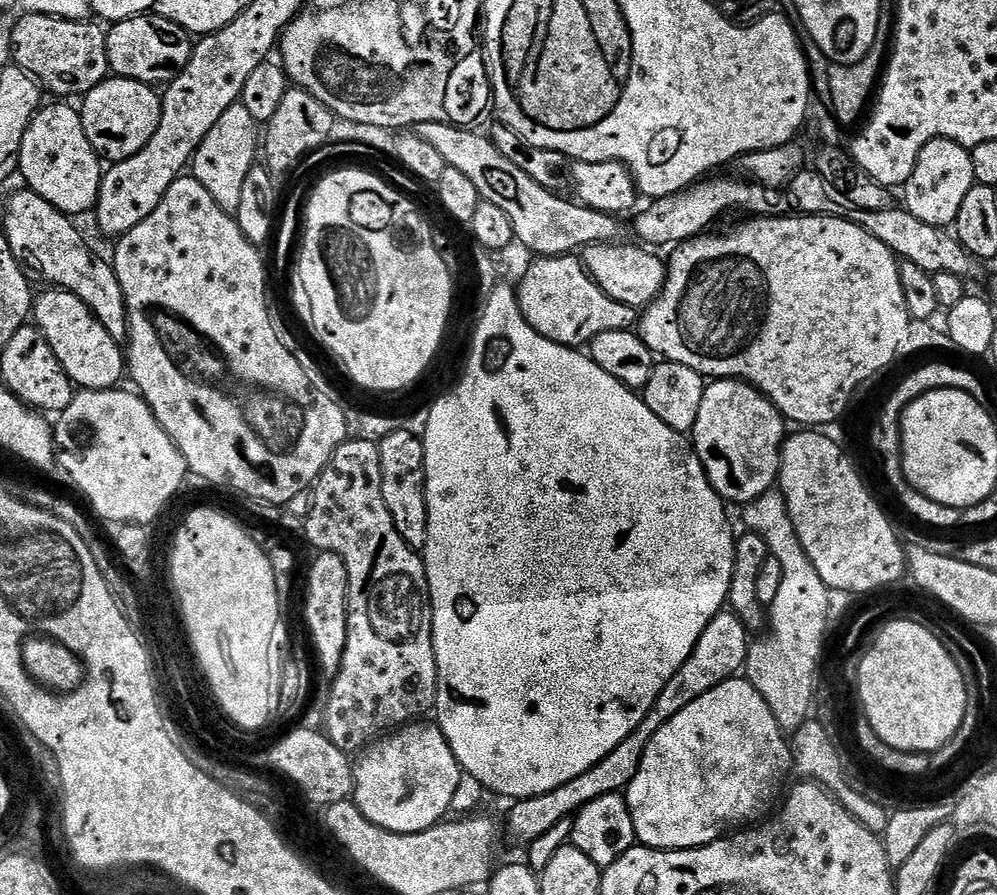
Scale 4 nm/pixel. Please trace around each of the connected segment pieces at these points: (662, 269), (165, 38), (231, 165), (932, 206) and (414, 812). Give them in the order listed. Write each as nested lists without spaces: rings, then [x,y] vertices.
[[[624,242],[590,244],[583,249],[582,263],[595,284],[603,292],[610,294],[610,298],[614,298],[614,302],[622,302],[622,306],[643,310],[660,297],[668,269],[665,261],[656,257],[659,255],[655,251],[649,250],[639,243],[631,243],[628,245],[624,245]]]
[[[151,14],[115,21],[107,29],[106,35],[109,69],[115,75],[153,86],[167,86],[171,80],[178,78],[186,62],[190,62],[190,54],[194,47],[193,37],[185,28]]]
[[[237,102],[214,122],[214,130],[206,134],[206,138],[198,146],[192,156],[190,174],[207,192],[222,206],[222,210],[235,214],[238,210],[238,198],[242,198],[242,182],[246,182],[246,174],[258,163],[258,153],[262,148],[262,132],[256,120],[250,118],[246,106]]]
[[[932,140],[918,154],[914,170],[902,186],[902,193],[904,192],[902,204],[921,222],[935,228],[947,229],[955,225],[958,210],[962,210],[962,201],[975,185],[971,151],[953,140]]]
[[[412,722],[385,734],[359,753],[352,777],[356,808],[370,823],[388,832],[414,834],[441,823],[449,815],[462,775],[454,750],[435,722]]]

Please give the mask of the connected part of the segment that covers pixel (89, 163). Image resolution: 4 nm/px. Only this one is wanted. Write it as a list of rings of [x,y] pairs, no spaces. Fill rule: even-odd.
[[[52,102],[49,106],[41,107],[28,123],[28,128],[22,138],[20,147],[19,175],[29,189],[38,193],[50,206],[57,208],[69,218],[77,218],[83,212],[91,213],[96,206],[96,199],[100,196],[100,178],[102,175],[102,161],[96,155],[94,146],[90,146],[90,138],[86,138],[86,130],[82,126],[82,118],[75,107],[71,108],[68,102]]]

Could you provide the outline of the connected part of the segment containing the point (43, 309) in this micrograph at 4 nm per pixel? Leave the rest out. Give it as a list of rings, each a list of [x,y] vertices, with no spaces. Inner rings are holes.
[[[48,290],[35,297],[34,324],[50,342],[50,350],[62,362],[62,370],[72,379],[73,385],[84,390],[102,392],[117,387],[120,379],[126,376],[126,352],[121,344],[114,342],[98,322],[98,318],[72,292]]]

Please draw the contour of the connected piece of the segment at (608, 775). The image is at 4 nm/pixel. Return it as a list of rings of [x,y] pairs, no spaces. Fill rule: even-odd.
[[[725,610],[719,612],[706,626],[702,632],[702,637],[698,640],[697,646],[691,651],[690,658],[682,664],[682,669],[674,674],[672,679],[662,688],[662,693],[658,694],[654,705],[650,708],[650,713],[639,723],[638,729],[630,734],[630,738],[624,739],[618,744],[614,751],[606,756],[598,766],[591,767],[586,774],[566,782],[566,786],[558,786],[558,790],[550,790],[546,794],[532,796],[528,800],[518,800],[511,805],[508,812],[508,828],[523,842],[531,842],[542,838],[542,834],[547,834],[558,822],[573,817],[580,808],[596,798],[605,797],[610,793],[621,793],[627,789],[637,773],[641,764],[642,754],[645,753],[646,746],[650,738],[670,720],[678,714],[679,710],[684,710],[686,706],[694,702],[695,698],[700,698],[706,694],[707,690],[712,690],[714,686],[722,682],[733,679],[744,667],[745,658],[748,656],[750,647],[750,636],[748,629],[736,616],[735,612]]]

